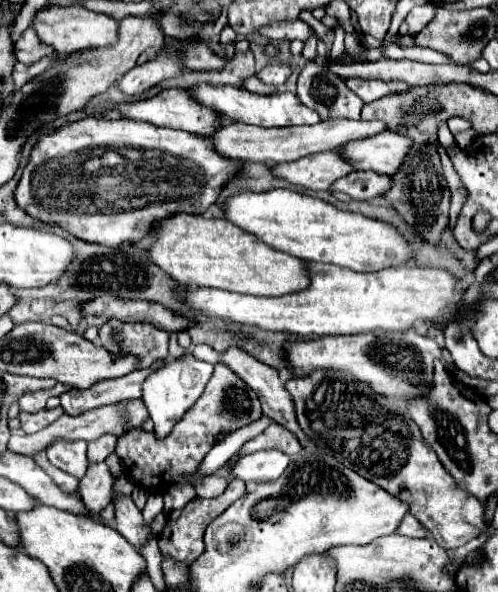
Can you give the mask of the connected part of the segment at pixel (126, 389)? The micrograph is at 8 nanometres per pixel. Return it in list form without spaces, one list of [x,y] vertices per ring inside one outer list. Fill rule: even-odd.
[[[160,359],[156,363],[152,363],[152,367],[148,369],[138,369],[126,377],[120,379],[110,379],[110,381],[100,381],[94,387],[86,389],[86,391],[78,391],[72,389],[70,397],[72,403],[76,401],[80,411],[84,409],[94,409],[94,407],[102,407],[102,405],[110,405],[110,403],[118,403],[124,399],[136,399],[142,397],[142,383],[144,379],[158,371],[162,365],[166,365],[166,359]]]

